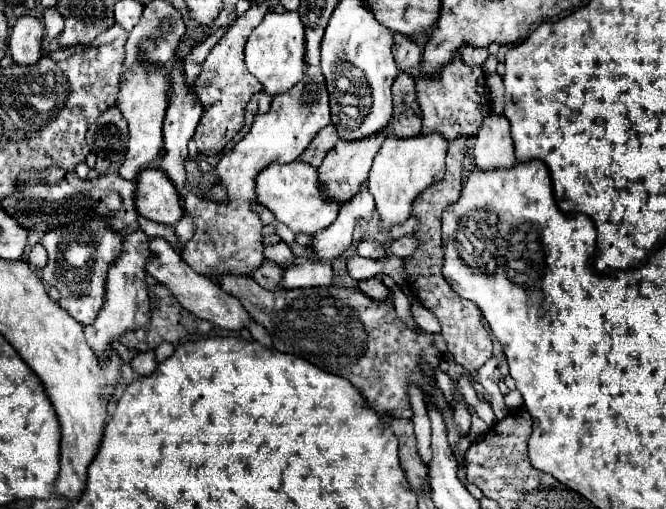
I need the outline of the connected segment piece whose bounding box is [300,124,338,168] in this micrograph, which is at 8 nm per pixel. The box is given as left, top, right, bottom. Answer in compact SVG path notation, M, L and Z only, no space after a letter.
M330 124L330 126L326 126L326 130L322 130L322 134L318 134L318 138L314 138L314 142L310 142L310 146L306 148L306 154L302 154L300 162L306 162L306 164L318 168L322 164L322 160L318 160L318 158L324 158L334 148L336 142L338 142L336 128L334 128L334 124Z

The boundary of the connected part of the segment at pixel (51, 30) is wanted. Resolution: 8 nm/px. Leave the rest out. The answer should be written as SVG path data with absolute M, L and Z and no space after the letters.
M50 8L50 10L44 12L44 28L46 28L46 36L48 38L58 38L58 34L62 32L64 20L56 12L56 8Z

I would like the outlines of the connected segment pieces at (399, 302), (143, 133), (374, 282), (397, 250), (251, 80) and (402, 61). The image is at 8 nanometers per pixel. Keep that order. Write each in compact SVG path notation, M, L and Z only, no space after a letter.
M392 288L392 298L394 298L394 306L396 306L398 316L406 318L406 320L410 322L410 326L414 328L414 326L416 326L416 322L414 322L412 314L410 314L410 302L408 302L408 298L402 294L402 290L394 290L394 288Z
M142 62L142 64L134 64L130 70L124 72L116 108L128 120L128 128L130 128L126 160L124 166L118 170L118 174L126 180L134 180L142 168L154 166L156 160L162 156L162 144L164 144L162 122L168 108L168 90L170 90L170 78L168 78L168 70L164 70L162 66L152 66L148 62Z
M368 278L368 280L360 280L358 282L358 290L364 292L366 296L374 298L374 300L386 300L390 290L378 280L378 278Z
M410 234L410 236L402 236L402 238L398 238L398 240L392 240L392 242L388 244L390 252L392 252L394 256L398 256L398 258L406 258L408 254L412 254L412 252L416 250L416 246L418 246L418 242L416 242L416 238L412 238L412 234Z
M252 2L250 10L242 16L238 16L234 26L210 50L210 54L206 56L206 60L202 64L202 72L196 78L194 94L198 96L198 102L202 104L204 112L202 112L202 118L198 122L196 134L194 134L194 142L196 142L198 150L206 156L220 154L224 150L224 146L240 132L240 128L244 126L244 108L246 108L248 100L256 92L262 90L262 84L246 70L244 44L246 44L248 36L252 34L252 30L262 22L266 12L268 12L268 2Z
M394 34L394 60L400 70L404 72L416 72L420 68L422 60L422 46L416 42L416 38L406 34Z

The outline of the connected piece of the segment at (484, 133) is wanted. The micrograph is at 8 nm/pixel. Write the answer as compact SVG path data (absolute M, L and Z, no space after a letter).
M488 114L474 140L474 160L480 170L510 168L516 164L510 122L504 114Z

